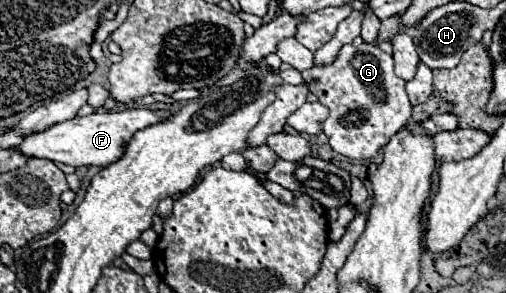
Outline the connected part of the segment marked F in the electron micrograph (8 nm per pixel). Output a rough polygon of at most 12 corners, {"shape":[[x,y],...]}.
{"shape":[[148,108],[92,112],[30,134],[18,152],[108,166],[134,132],[164,122]]}

